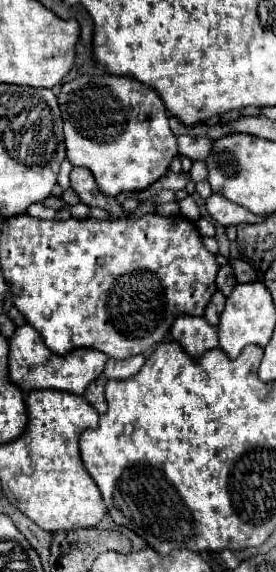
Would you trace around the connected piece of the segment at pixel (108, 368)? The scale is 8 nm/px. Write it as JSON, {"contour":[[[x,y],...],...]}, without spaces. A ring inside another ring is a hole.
{"contour":[[[131,356],[127,360],[115,360],[115,358],[109,358],[107,364],[105,364],[105,370],[103,374],[109,378],[109,380],[125,380],[125,378],[131,378],[135,372],[139,372],[139,368],[143,366],[145,362],[145,356]]]}

